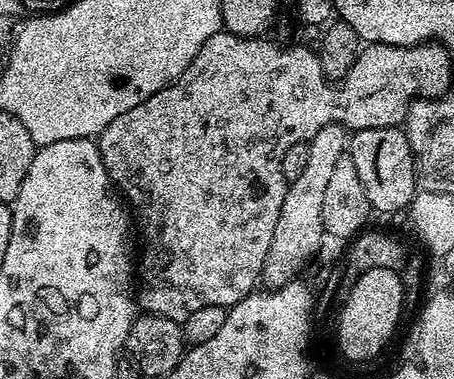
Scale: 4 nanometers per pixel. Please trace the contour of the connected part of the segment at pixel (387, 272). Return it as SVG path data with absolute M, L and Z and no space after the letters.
M371 269L363 273L347 301L337 314L337 347L345 359L353 363L369 363L389 343L389 338L397 331L404 312L404 287L401 272L391 269Z

